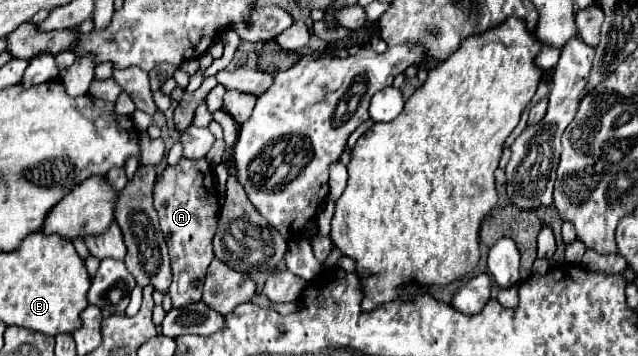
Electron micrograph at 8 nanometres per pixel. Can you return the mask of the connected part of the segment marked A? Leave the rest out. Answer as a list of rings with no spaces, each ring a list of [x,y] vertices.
[[[183,157],[179,159],[177,165],[167,165],[167,169],[155,181],[153,199],[161,231],[165,235],[171,255],[173,283],[169,287],[169,295],[173,299],[173,307],[195,303],[201,299],[205,273],[209,263],[213,261],[211,241],[217,229],[217,215],[219,215],[219,193],[213,181],[211,163],[205,157],[199,161]]]

